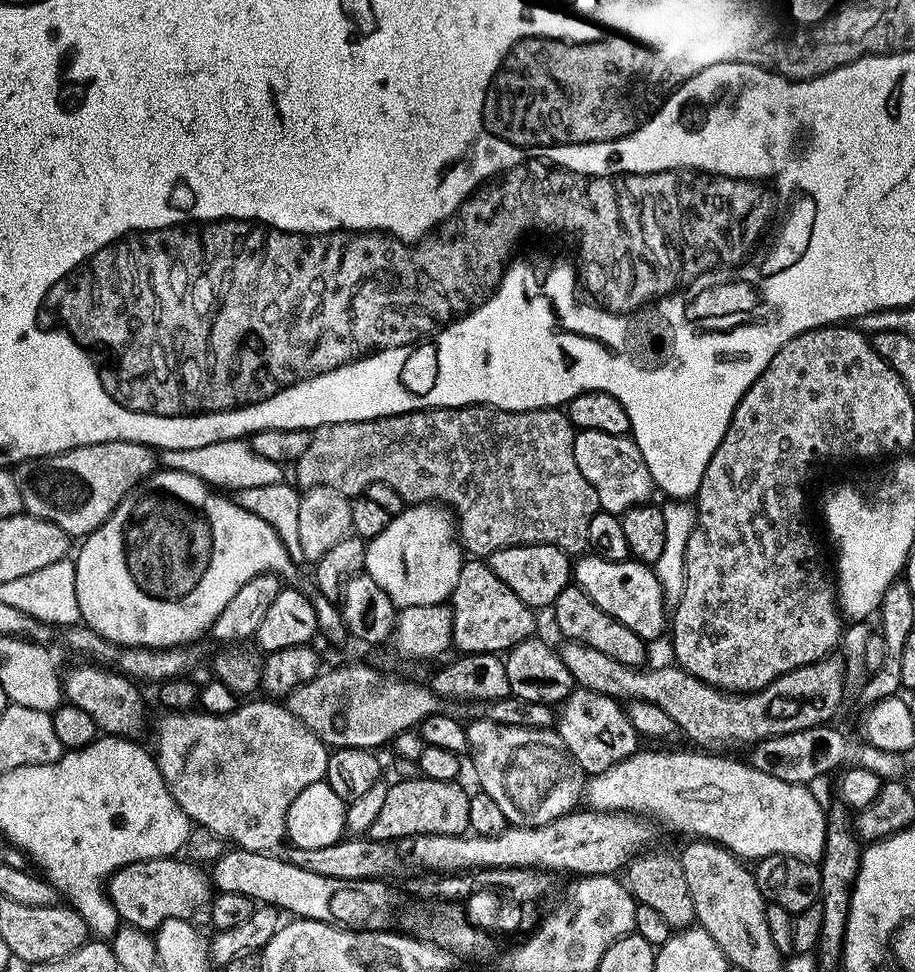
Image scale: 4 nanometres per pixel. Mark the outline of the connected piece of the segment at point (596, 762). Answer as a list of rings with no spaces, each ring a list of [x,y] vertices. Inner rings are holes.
[[[573,687],[564,703],[559,705],[558,712],[558,731],[562,742],[566,742],[570,754],[576,760],[577,768],[589,777],[608,772],[626,758],[633,756],[641,747],[642,738],[634,730],[634,726],[630,726],[625,705],[613,696]]]

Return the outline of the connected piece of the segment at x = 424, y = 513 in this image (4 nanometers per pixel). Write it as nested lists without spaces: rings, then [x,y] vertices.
[[[414,504],[403,509],[405,512],[396,512],[391,522],[386,526],[386,530],[382,530],[382,534],[378,534],[378,538],[367,541],[368,549],[366,550],[366,562],[364,563],[364,572],[370,578],[374,578],[374,582],[378,582],[378,586],[382,586],[382,590],[386,590],[386,594],[390,594],[390,598],[396,603],[397,609],[409,608],[410,606],[434,606],[435,604],[445,603],[451,597],[454,586],[458,582],[458,574],[462,570],[466,553],[460,547],[457,529],[454,527],[454,517],[449,509],[434,504]]]

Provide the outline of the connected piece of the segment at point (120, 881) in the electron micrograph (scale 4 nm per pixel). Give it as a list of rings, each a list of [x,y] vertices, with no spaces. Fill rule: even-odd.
[[[163,856],[143,860],[122,866],[108,877],[106,900],[117,908],[127,927],[152,934],[167,920],[192,920],[195,912],[209,903],[210,878],[203,867],[184,858]]]

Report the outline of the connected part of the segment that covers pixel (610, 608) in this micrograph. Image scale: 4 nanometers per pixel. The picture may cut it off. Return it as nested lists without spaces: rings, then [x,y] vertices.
[[[584,554],[575,561],[574,582],[583,592],[590,594],[590,602],[594,602],[594,606],[606,610],[610,618],[618,618],[622,626],[630,626],[638,638],[653,642],[663,632],[665,635],[670,624],[670,608],[656,577],[655,567],[631,558],[622,562],[606,562],[606,558]]]

